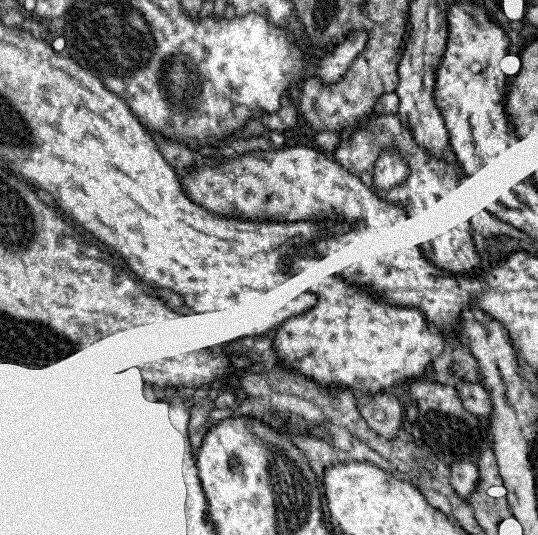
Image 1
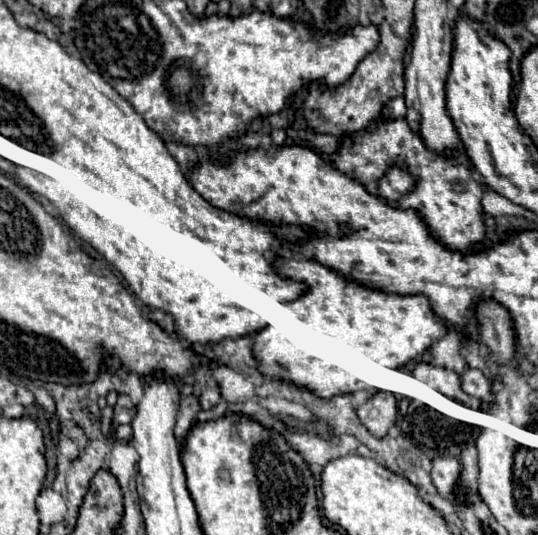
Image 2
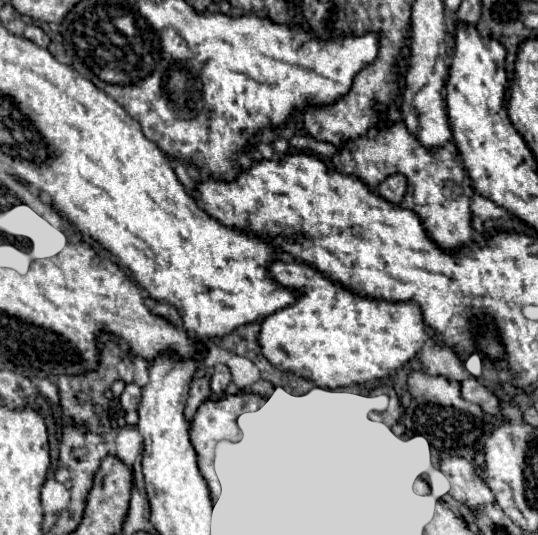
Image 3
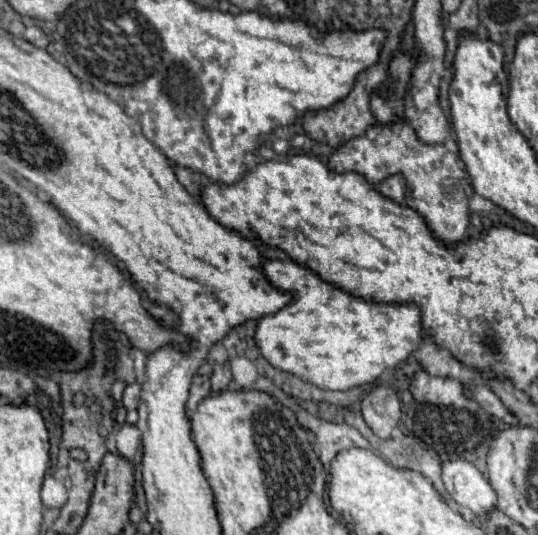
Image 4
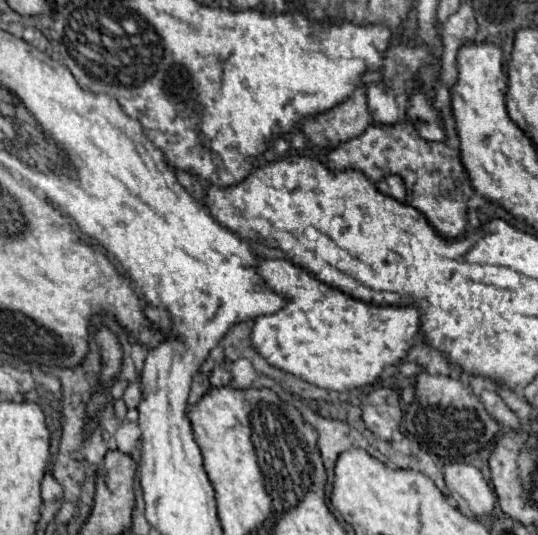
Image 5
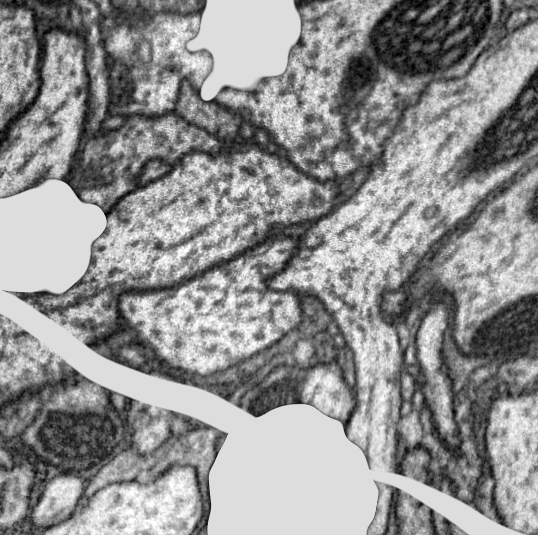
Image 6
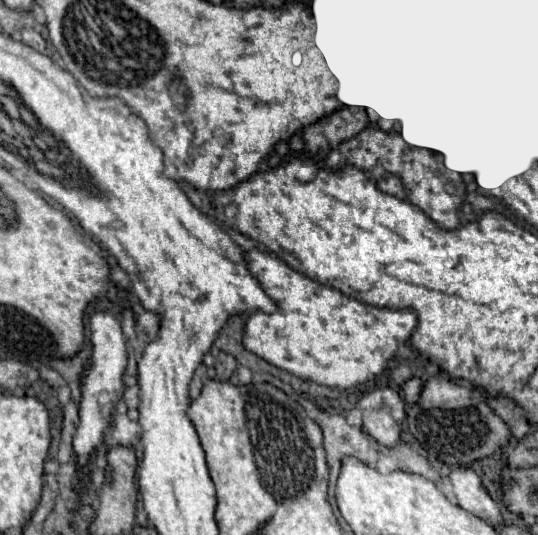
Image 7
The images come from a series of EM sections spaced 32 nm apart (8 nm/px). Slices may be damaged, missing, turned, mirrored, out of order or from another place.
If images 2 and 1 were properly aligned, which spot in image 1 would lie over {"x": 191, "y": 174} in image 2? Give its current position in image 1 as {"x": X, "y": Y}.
{"x": 190, "y": 184}

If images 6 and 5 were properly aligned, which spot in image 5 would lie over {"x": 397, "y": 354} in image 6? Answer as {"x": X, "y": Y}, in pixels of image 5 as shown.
{"x": 144, "y": 370}

